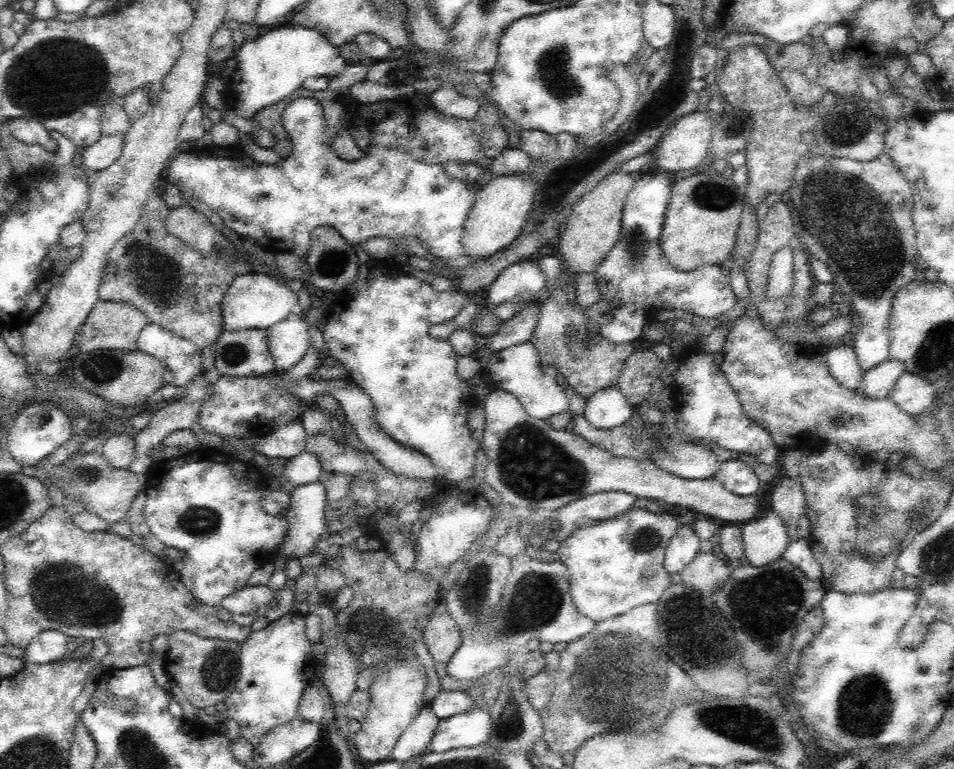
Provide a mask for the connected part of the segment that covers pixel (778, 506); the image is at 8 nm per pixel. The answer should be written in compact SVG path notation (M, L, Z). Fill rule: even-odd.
M787 476L772 492L769 511L782 518L791 541L798 540L798 520L807 514L807 501L802 483Z

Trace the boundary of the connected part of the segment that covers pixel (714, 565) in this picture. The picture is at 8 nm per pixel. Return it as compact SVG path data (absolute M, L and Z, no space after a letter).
M699 550L696 557L682 570L682 586L688 586L688 590L705 592L712 597L716 588L730 579L731 570L727 560L720 559L712 551Z

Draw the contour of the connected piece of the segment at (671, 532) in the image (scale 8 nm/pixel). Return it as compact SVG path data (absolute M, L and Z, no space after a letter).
M630 508L612 519L600 520L597 524L586 525L574 530L569 538L560 542L557 549L560 562L568 570L567 581L573 601L578 610L594 622L626 614L633 608L646 603L658 605L664 591L672 586L671 575L665 570L665 550L672 536L676 535L679 525L670 514L648 512L644 508Z

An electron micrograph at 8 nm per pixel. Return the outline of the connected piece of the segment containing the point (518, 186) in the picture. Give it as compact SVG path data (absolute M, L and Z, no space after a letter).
M532 171L523 175L497 176L484 186L476 188L472 208L462 228L460 241L464 247L464 255L474 259L482 258L510 246L522 232L528 212L532 208L535 188Z

